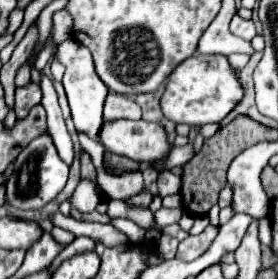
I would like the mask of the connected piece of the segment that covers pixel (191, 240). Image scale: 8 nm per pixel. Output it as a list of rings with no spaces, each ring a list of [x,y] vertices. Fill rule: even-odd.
[[[208,226],[202,234],[198,236],[188,236],[186,240],[180,242],[178,246],[178,252],[176,252],[176,258],[178,260],[184,260],[184,262],[190,262],[190,260],[196,260],[200,258],[212,244],[212,238],[218,234],[218,228],[214,226]]]

